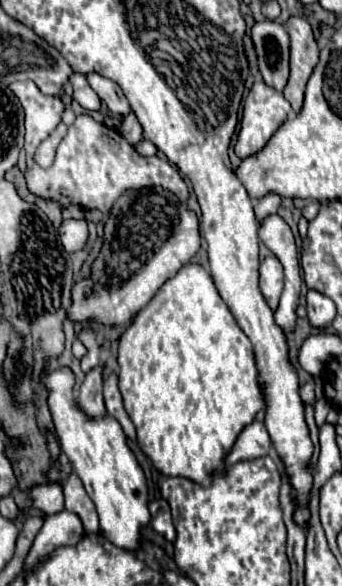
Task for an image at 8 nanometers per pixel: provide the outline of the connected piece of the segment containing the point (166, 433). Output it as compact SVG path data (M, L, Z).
M187 264L185 268L181 268L175 278L165 282L165 286L135 316L133 324L129 326L129 330L121 336L121 344L119 344L119 390L121 390L123 402L125 402L125 410L127 410L129 418L133 420L133 424L137 428L137 442L139 442L141 450L161 474L189 478L195 484L207 486L207 484L211 484L211 476L215 472L219 472L219 474L225 472L225 456L233 448L239 432L249 422L253 422L255 414L263 408L263 396L261 396L261 388L259 388L259 380L257 380L257 366L255 366L255 358L253 358L253 346L251 346L249 338L245 336L245 332L237 326L231 310L227 308L227 304L219 296L217 288L213 284L213 278L209 276L209 272L203 266Z

